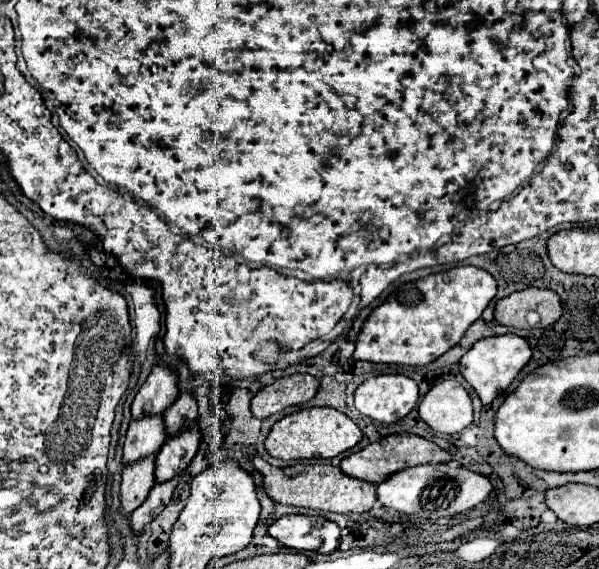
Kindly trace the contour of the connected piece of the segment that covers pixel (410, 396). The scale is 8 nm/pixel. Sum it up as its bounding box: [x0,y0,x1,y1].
[355,374,419,422]

